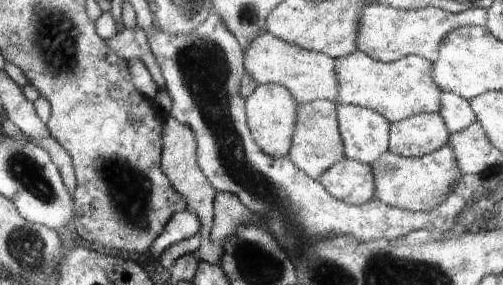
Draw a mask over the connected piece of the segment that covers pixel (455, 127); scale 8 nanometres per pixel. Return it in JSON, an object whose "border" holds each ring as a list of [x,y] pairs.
{"border":[[[449,91],[442,92],[442,110],[439,113],[451,135],[465,131],[478,120],[470,101]]]}

